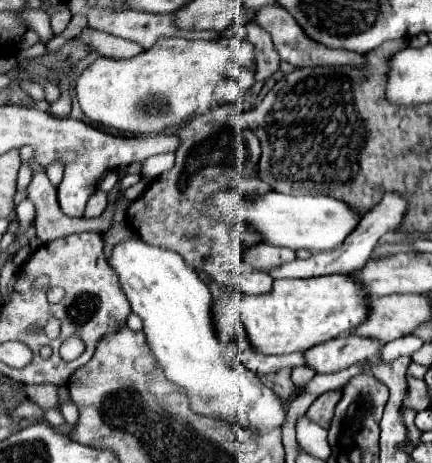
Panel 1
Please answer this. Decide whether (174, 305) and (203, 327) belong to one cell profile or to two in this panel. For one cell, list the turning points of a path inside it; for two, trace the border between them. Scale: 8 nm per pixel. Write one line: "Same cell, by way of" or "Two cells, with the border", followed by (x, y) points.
Same cell, by way of (202, 328)

